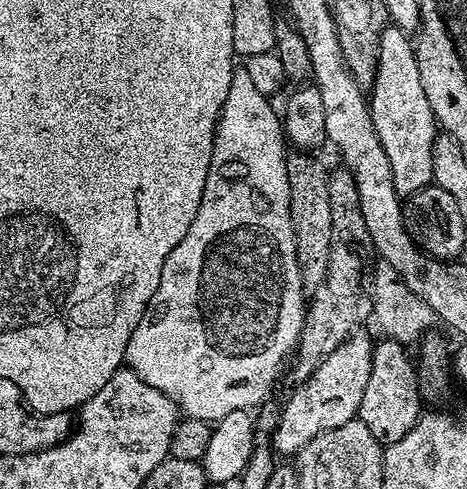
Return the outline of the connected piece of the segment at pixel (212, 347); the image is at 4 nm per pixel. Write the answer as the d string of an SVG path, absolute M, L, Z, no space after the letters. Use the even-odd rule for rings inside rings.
M242 68L233 69L230 92L226 96L226 104L216 125L214 152L210 156L210 172L206 172L206 188L202 192L202 204L198 204L198 216L194 216L194 224L186 228L186 236L182 236L182 240L178 240L170 256L166 256L162 264L162 280L158 280L158 288L142 320L138 320L134 336L130 336L130 344L126 344L124 349L127 369L146 380L150 388L158 388L158 392L170 396L170 400L174 400L183 417L206 420L210 424L222 421L230 412L251 411L252 406L259 407L265 401L263 398L271 392L272 385L280 374L280 365L283 364L284 357L287 354L289 357L295 351L304 323L306 295L294 252L294 228L290 228L290 180L286 172L286 139L281 115L277 107L275 110L268 102L271 102L269 95L258 92L257 86L252 83L250 72Z

